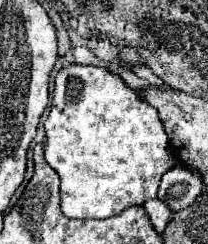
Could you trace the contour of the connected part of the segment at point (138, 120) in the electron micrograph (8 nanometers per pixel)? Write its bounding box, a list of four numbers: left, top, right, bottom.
[44,64,174,218]

